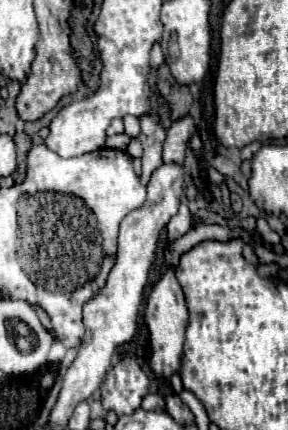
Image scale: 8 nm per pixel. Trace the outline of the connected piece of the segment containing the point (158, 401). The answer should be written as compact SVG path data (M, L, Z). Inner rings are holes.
M148 393L144 397L144 401L142 401L142 407L146 411L164 411L164 399L160 395L156 395L156 393Z

